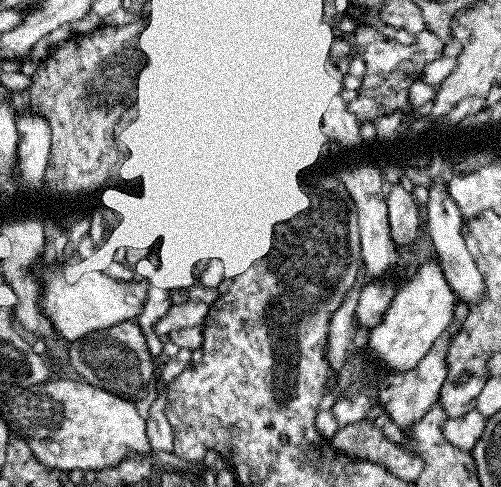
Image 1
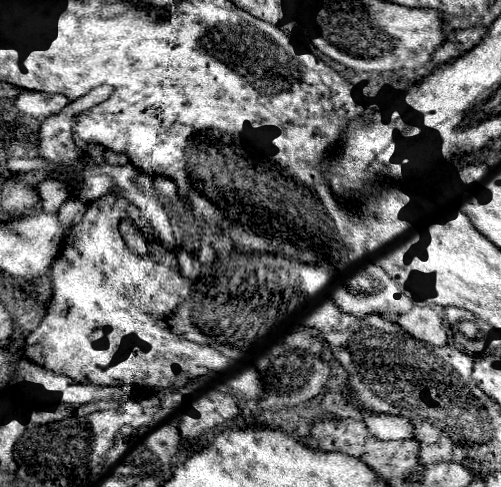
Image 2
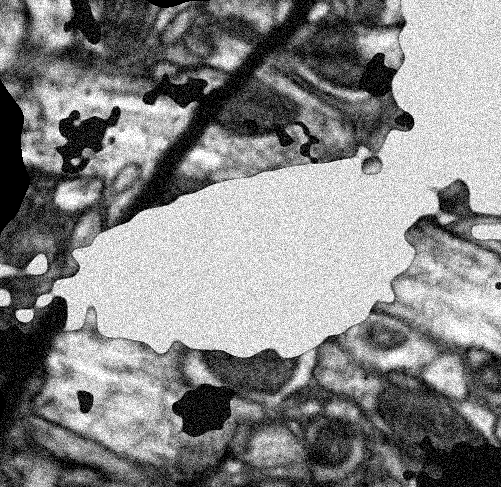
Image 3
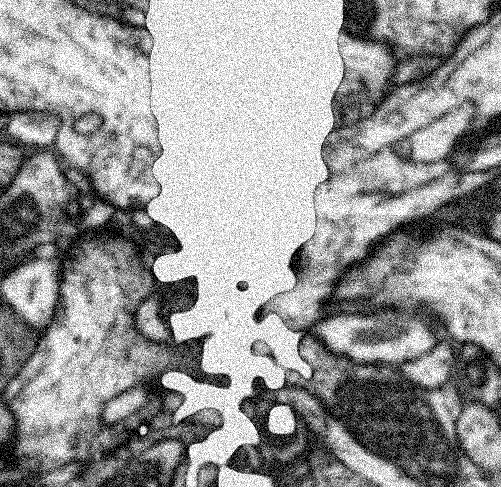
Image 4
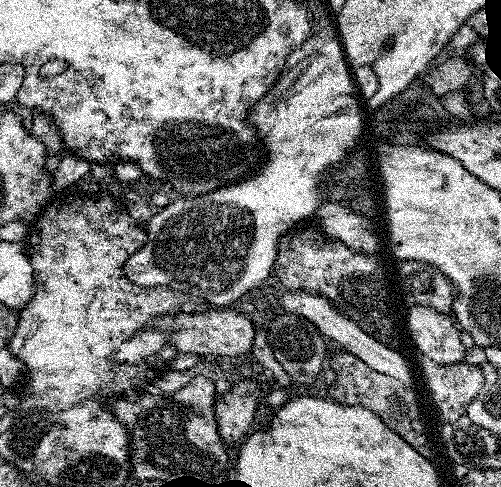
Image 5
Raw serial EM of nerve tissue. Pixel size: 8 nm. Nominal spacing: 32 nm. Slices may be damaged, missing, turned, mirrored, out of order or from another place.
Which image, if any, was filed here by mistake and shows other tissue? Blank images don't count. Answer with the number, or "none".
1

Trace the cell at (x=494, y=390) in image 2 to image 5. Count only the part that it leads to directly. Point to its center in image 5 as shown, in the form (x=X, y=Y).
(x=436, y=334)

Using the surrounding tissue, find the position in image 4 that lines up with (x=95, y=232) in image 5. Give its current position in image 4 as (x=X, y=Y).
(x=116, y=269)

